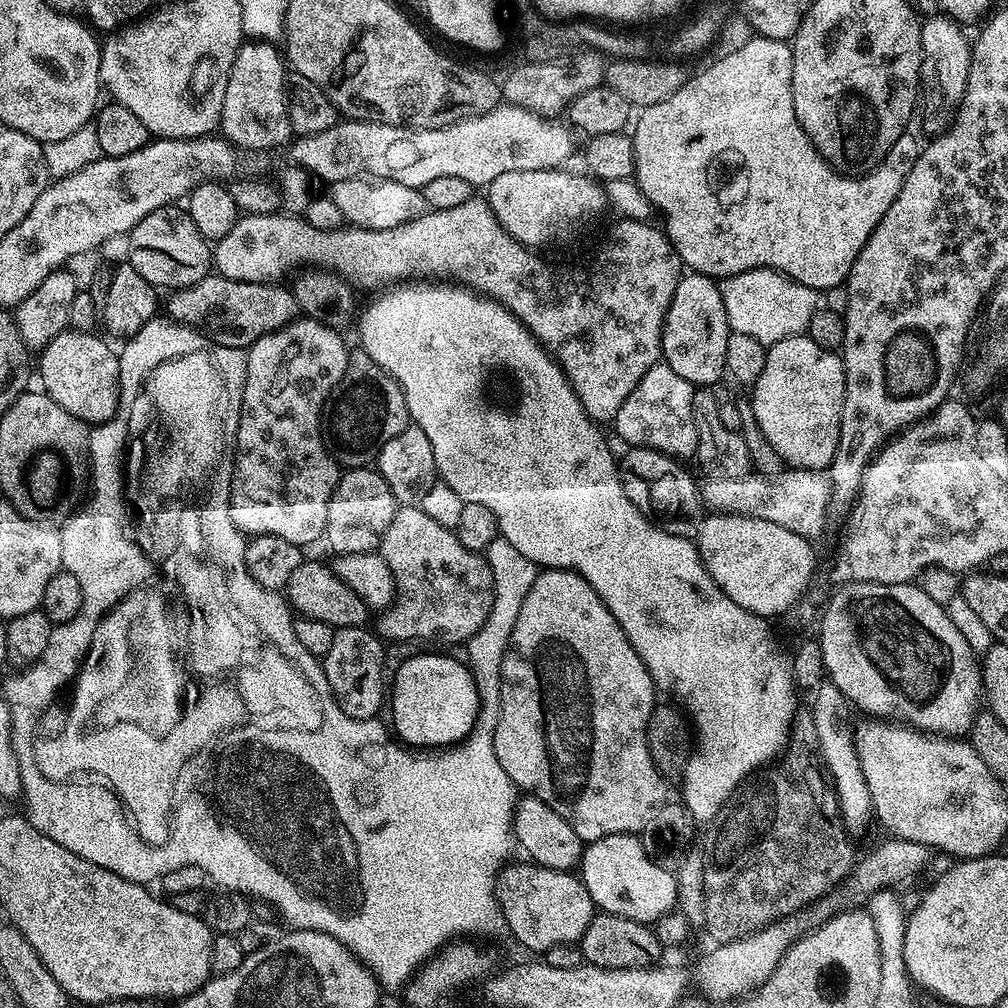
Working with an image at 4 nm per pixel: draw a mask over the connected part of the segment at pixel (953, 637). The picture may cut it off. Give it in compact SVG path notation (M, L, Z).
M848 582L845 585L845 588L840 588L833 594L828 608L826 604L818 620L818 629L820 628L818 639L822 646L822 658L827 679L838 686L838 690L842 690L842 694L848 699L849 704L855 706L859 711L861 708L862 711L869 712L872 715L869 717L879 718L884 722L899 722L904 726L911 725L925 734L935 734L945 738L963 737L971 729L976 713L982 704L982 668L978 663L977 653L972 651L966 638L962 638L962 634L958 634L958 626L954 626L954 622L950 622L947 607L943 603L939 604L930 593L915 588L917 585L912 582L906 584Z

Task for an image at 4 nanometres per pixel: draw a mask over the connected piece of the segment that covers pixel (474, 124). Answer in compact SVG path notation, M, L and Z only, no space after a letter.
M507 102L499 108L490 110L481 116L469 120L459 120L450 126L441 128L403 128L393 124L380 124L377 120L341 119L334 126L322 130L322 134L301 136L293 139L291 163L300 165L312 173L317 181L333 182L340 179L371 177L374 180L400 182L404 186L420 189L426 182L443 176L466 178L474 186L487 186L498 174L506 171L546 171L559 169L572 148L572 140L568 137L569 129L563 123L553 122L526 110L516 108Z

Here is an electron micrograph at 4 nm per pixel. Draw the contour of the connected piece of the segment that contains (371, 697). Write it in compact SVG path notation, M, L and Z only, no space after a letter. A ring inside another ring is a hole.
M367 627L337 628L334 634L334 642L330 650L322 658L326 682L332 691L332 697L338 702L338 706L350 718L355 720L374 720L381 714L380 707L386 704L386 676L384 680L384 648L381 637L375 631L367 632Z

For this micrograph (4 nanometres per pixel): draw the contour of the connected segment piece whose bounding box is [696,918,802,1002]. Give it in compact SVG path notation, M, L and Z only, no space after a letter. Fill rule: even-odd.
M796 918L775 920L765 928L751 932L741 940L730 940L717 943L704 956L704 961L696 968L696 980L700 983L699 995L709 1002L715 1000L735 1001L745 994L759 988L764 980L778 966L787 950L802 936L802 929Z

